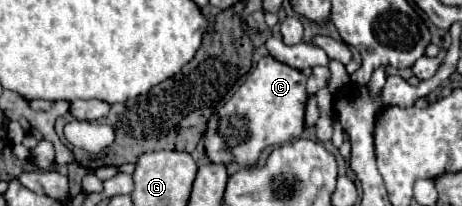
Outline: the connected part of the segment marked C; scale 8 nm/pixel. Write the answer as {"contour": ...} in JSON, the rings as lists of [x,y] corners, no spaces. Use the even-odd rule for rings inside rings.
{"contour":[[[265,55],[237,93],[209,117],[203,133],[207,157],[213,163],[237,163],[243,167],[253,167],[257,165],[263,149],[301,137],[305,129],[303,113],[307,103],[305,85],[307,77],[299,69]]]}

